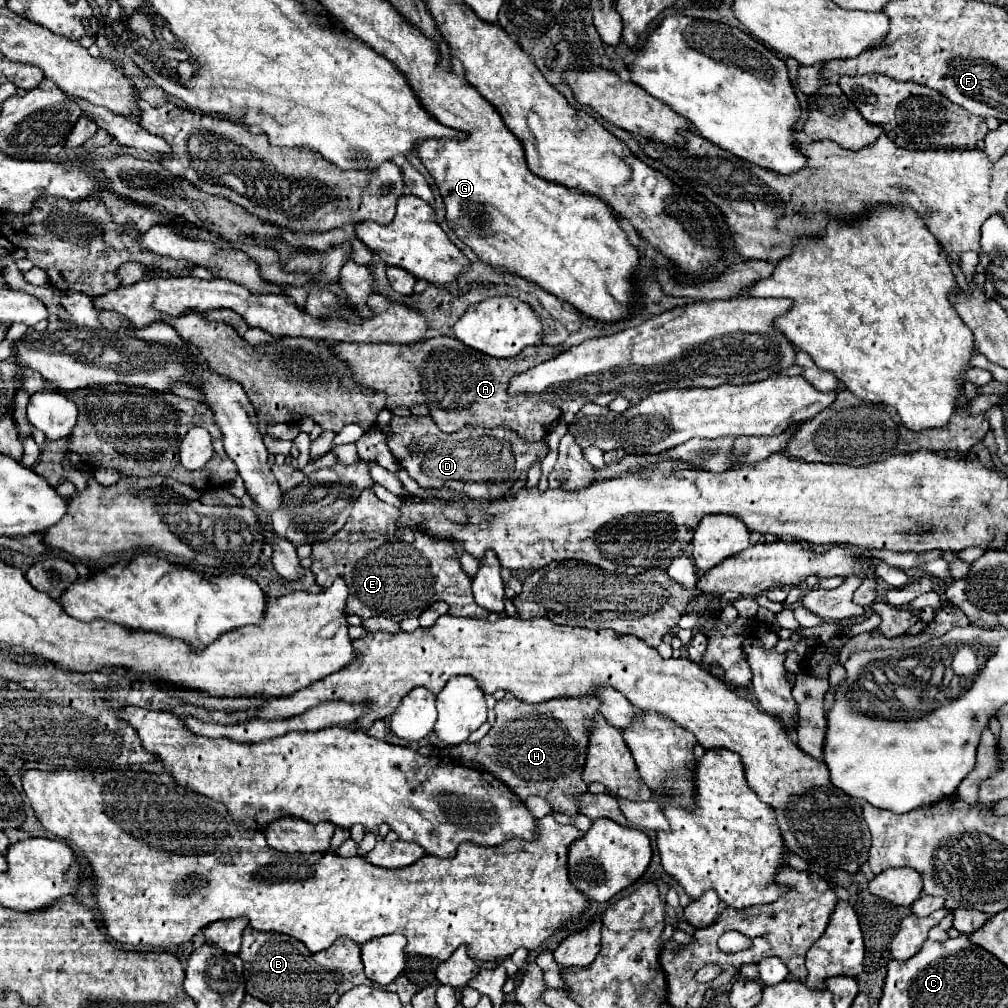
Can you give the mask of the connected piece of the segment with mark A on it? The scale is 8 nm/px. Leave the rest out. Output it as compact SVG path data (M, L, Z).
M430 337L416 345L392 345L392 343L338 343L338 355L348 361L354 379L360 385L368 385L386 393L386 407L412 407L426 405L434 423L444 433L454 433L464 425L476 427L504 427L520 433L524 441L540 441L546 437L550 425L562 415L556 407L540 401L540 397L508 397L508 381L512 375L528 371L548 357L562 353L560 347L536 345L524 349L520 357L500 361L484 353L468 349L454 337Z

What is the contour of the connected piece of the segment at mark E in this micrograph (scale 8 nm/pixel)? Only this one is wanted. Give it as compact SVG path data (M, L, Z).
M384 509L384 515L380 511L376 513L364 513L358 517L350 517L344 529L340 529L330 541L312 545L312 567L310 571L316 575L316 583L322 589L328 589L330 583L334 583L336 577L344 577L348 585L348 601L346 601L346 613L358 615L362 619L382 615L392 621L400 621L406 617L418 617L424 609L428 609L434 601L446 601L450 605L450 615L454 617L476 617L486 619L488 611L472 599L470 589L470 577L460 567L460 559L456 555L452 541L438 541L420 531L400 529L394 525L396 511L388 513Z

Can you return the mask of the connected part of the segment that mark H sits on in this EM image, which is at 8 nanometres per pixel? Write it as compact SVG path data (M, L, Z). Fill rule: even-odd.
M506 693L506 697L496 703L494 711L496 711L496 723L480 743L462 743L456 747L444 747L442 755L456 757L456 759L462 757L470 761L472 767L486 769L488 773L504 781L522 801L526 801L530 795L540 795L550 801L554 811L570 815L570 817L576 815L578 809L576 809L574 797L578 793L588 791L586 783L582 781L582 769L586 761L590 723L592 723L592 717L600 711L600 699L596 695L584 695L584 697L562 697L562 699L530 705L516 699L512 693Z

